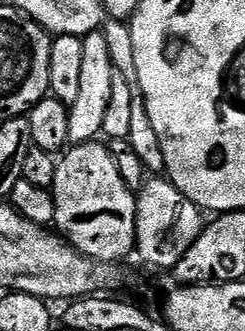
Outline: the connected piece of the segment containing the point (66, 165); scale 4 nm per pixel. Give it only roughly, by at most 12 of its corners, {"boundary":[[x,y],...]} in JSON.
{"boundary":[[101,140],[61,154],[54,225],[94,261],[136,249],[138,197]]}

